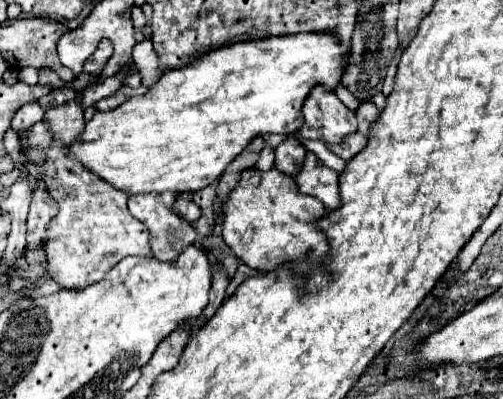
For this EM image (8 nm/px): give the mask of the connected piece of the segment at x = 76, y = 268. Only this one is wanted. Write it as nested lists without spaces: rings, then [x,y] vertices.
[[[82,92],[74,102],[66,106],[54,106],[46,110],[44,116],[50,122],[54,142],[46,152],[44,172],[36,172],[34,166],[28,166],[30,176],[42,178],[50,196],[58,204],[58,216],[48,224],[46,230],[46,256],[48,256],[48,276],[52,276],[60,288],[86,288],[104,278],[104,274],[114,268],[126,256],[150,256],[148,230],[132,214],[128,214],[128,194],[118,192],[104,180],[90,176],[86,168],[78,162],[72,162],[64,154],[64,146],[72,144],[78,134],[84,130],[84,110],[82,110]]]

